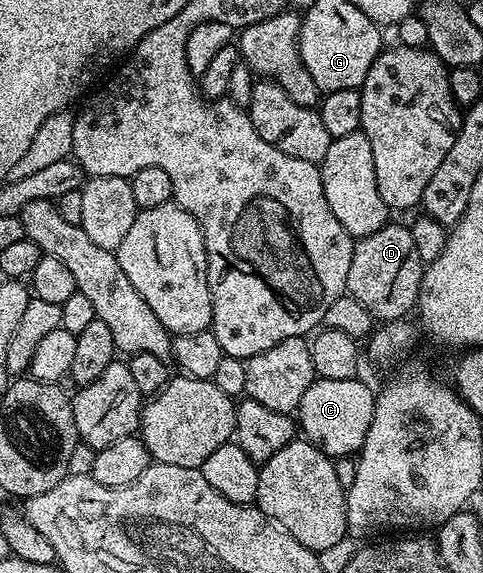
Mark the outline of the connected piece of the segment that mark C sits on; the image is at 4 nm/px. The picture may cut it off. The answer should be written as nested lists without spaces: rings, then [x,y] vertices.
[[[314,379],[311,386],[299,402],[295,413],[296,423],[303,433],[304,439],[320,448],[326,456],[349,456],[360,453],[363,442],[367,438],[367,430],[371,430],[373,417],[374,389],[369,389],[364,379],[355,380],[322,380]]]

